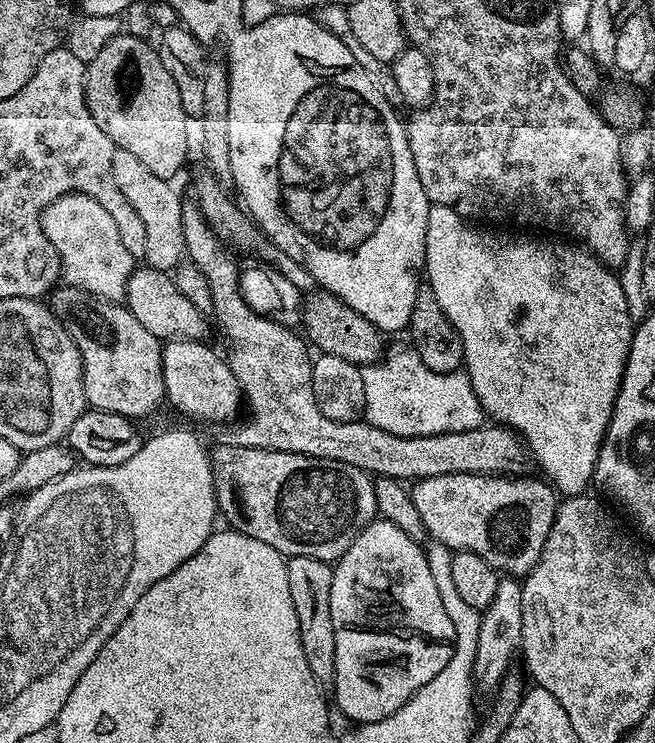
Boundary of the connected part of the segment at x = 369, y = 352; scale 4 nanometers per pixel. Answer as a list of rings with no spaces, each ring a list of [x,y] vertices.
[[[320,290],[315,294],[309,295],[303,301],[303,328],[305,332],[303,332],[303,335],[306,337],[307,343],[317,353],[344,358],[346,362],[357,366],[375,364],[377,360],[381,359],[382,353],[385,351],[385,337],[380,329],[373,326],[366,318],[358,315],[353,308],[346,306],[337,296],[332,295],[331,292]]]

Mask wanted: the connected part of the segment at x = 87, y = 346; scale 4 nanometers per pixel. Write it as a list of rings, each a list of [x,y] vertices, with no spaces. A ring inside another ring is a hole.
[[[57,286],[52,289],[46,303],[67,328],[80,351],[84,367],[84,399],[92,408],[97,408],[110,414],[122,414],[129,418],[146,416],[161,403],[165,403],[164,394],[164,350],[162,342],[134,314],[120,302],[102,300],[91,296],[81,288]]]

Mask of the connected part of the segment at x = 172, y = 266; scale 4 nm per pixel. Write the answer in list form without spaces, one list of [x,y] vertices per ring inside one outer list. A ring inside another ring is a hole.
[[[117,148],[114,154],[114,182],[144,223],[146,254],[142,258],[143,263],[149,268],[167,273],[181,267],[187,246],[182,220],[185,201],[176,193],[175,183],[158,178],[158,174],[150,171],[137,156],[121,148]]]

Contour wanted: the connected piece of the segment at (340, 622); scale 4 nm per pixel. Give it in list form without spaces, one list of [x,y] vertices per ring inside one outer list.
[[[377,518],[368,524],[354,538],[352,545],[342,554],[340,559],[335,561],[332,569],[332,585],[330,586],[330,618],[334,618],[334,666],[336,667],[336,704],[340,712],[348,720],[353,720],[353,725],[373,724],[390,714],[394,714],[405,702],[412,697],[434,674],[439,674],[446,667],[446,662],[456,649],[456,631],[454,622],[450,622],[450,614],[446,614],[446,606],[442,606],[442,598],[438,595],[438,582],[434,582],[434,574],[430,574],[430,566],[425,549],[410,534],[398,530],[394,522]]]

